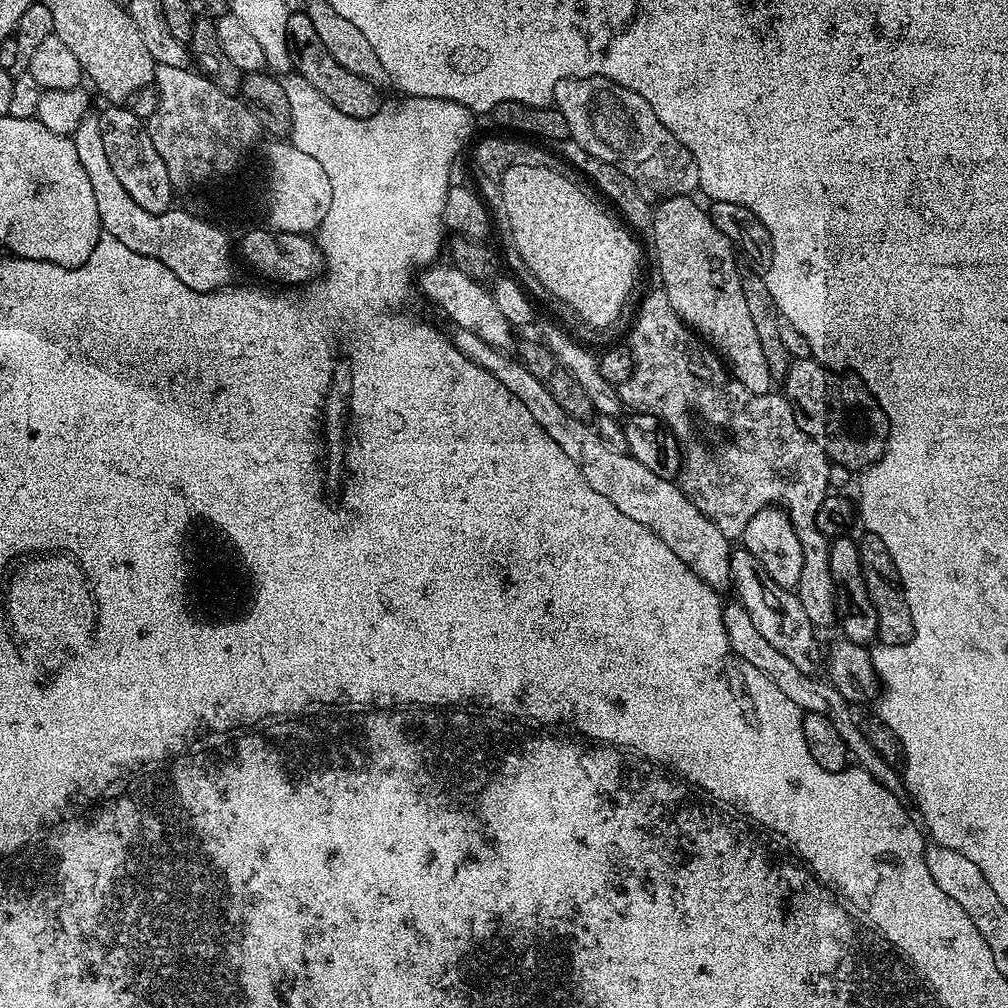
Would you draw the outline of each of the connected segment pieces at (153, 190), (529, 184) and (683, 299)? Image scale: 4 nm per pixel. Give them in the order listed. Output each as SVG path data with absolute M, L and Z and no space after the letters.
M108 106L104 113L99 113L98 119L106 155L110 158L114 178L122 182L122 190L126 190L126 194L147 212L166 212L173 207L172 179L166 170L166 162L162 162L158 150L154 150L147 123L128 106Z
M519 164L510 166L502 174L504 189L500 192L500 204L504 207L504 220L512 235L512 244L521 262L532 271L533 278L554 299L561 300L570 311L576 312L578 319L585 320L590 327L608 328L619 318L640 276L637 237L619 219L616 221L614 217L607 216L582 189L576 188L574 181L567 180L560 172L552 171L551 167Z
M672 200L672 204L664 205L660 216L656 216L656 240L651 247L656 252L656 264L660 267L659 287L670 298L670 306L678 314L682 323L687 324L697 336L703 338L714 349L721 360L736 367L734 378L746 386L755 396L773 391L774 381L770 374L770 366L766 366L766 358L762 355L762 345L758 343L758 330L754 330L754 322L750 318L750 309L746 306L746 298L742 288L736 284L736 274L732 265L732 255L725 243L725 236L708 224L688 200Z

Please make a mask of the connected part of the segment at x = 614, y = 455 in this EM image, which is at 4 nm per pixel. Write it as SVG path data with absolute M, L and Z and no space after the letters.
M456 328L453 333L450 339L456 349L478 366L482 366L482 370L491 372L495 380L502 382L505 393L515 403L526 406L528 415L534 418L534 422L538 422L538 426L542 426L545 436L554 438L560 452L566 454L570 462L574 462L578 475L590 486L592 492L607 501L619 515L630 518L634 524L646 526L682 562L686 562L688 568L707 587L721 590L720 588L731 583L731 539L701 514L675 481L654 474L654 470L646 470L642 462L638 462L627 452L610 450L610 446L602 442L595 427L579 416L566 414L566 410L562 410L562 406L554 402L546 386L542 386L542 382L538 382L538 378L534 378L534 374L530 374L530 370L526 370L526 366L519 359L510 358L507 351L482 342L482 338L470 334L470 330Z

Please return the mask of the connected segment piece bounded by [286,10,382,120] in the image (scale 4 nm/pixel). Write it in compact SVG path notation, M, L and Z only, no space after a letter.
M289 11L286 34L295 71L302 78L306 78L306 82L310 82L310 86L314 86L314 90L318 90L322 98L326 98L338 110L342 110L342 114L350 114L359 120L370 118L381 111L380 92L376 89L379 87L373 81L338 66L338 62L330 58L330 50L322 46L322 38L318 38L318 30L314 30L314 22L310 22L307 11Z

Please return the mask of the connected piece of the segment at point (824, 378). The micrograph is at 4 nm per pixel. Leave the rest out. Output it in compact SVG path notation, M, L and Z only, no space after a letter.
M793 359L782 381L782 394L788 399L788 405L794 410L798 426L814 441L833 465L863 470L876 464L888 445L888 419L878 406L878 402L869 394L868 389L856 379L855 375L833 372L816 360Z

